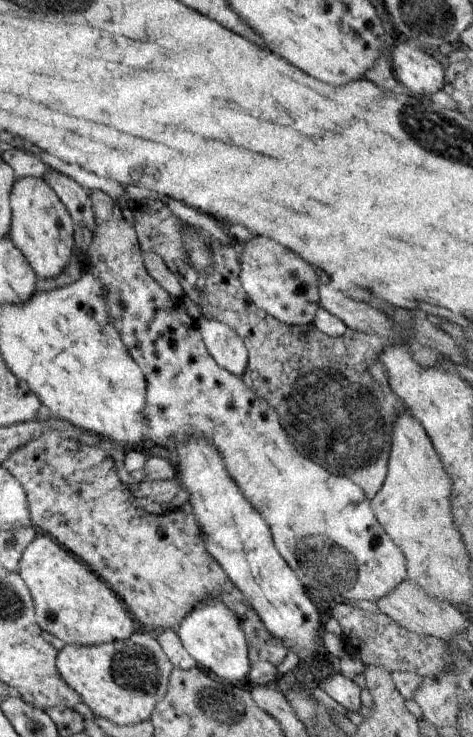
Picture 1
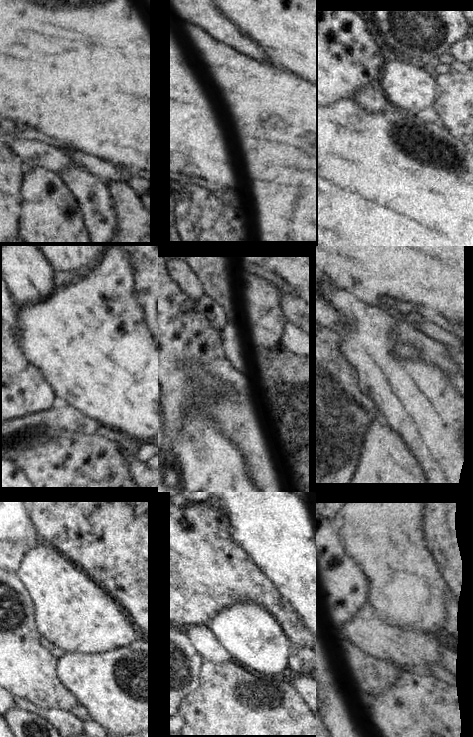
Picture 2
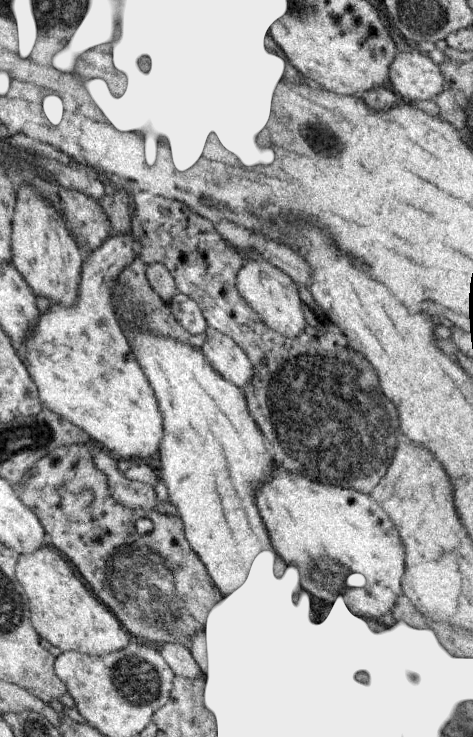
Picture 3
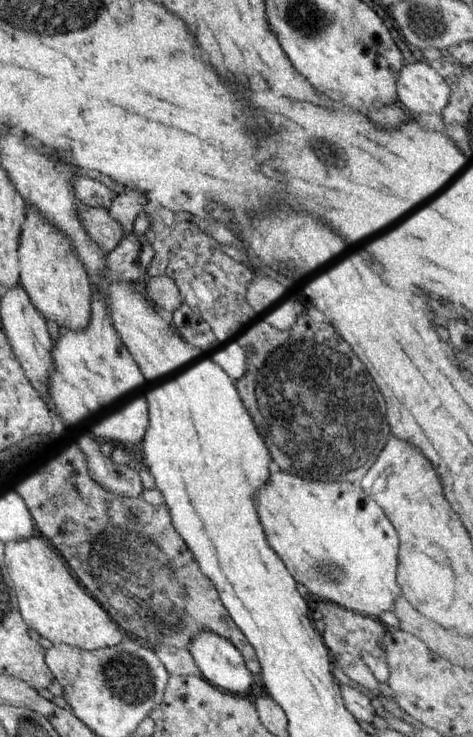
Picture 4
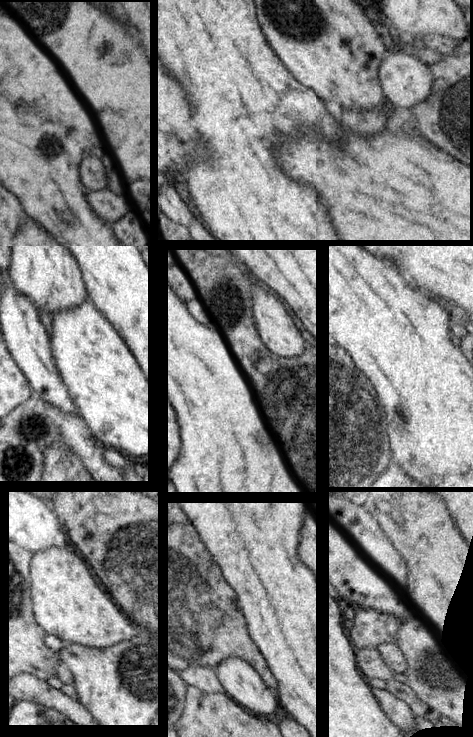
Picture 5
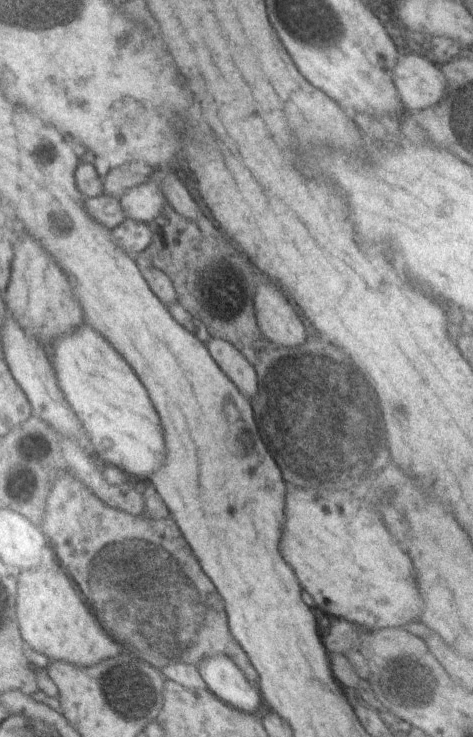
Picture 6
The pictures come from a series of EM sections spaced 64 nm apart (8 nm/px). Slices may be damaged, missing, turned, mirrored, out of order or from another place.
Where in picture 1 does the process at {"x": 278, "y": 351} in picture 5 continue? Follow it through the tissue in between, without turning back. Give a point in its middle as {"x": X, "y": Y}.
{"x": 280, "y": 283}

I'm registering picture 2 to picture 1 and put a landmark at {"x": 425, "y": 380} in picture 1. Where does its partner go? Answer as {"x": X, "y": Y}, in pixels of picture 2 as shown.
{"x": 397, "y": 378}

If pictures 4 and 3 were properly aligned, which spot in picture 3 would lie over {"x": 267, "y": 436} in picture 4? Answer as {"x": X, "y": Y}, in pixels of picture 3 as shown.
{"x": 272, "y": 443}

